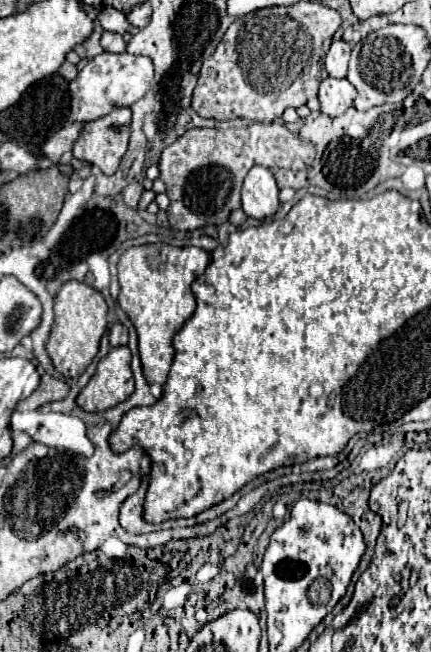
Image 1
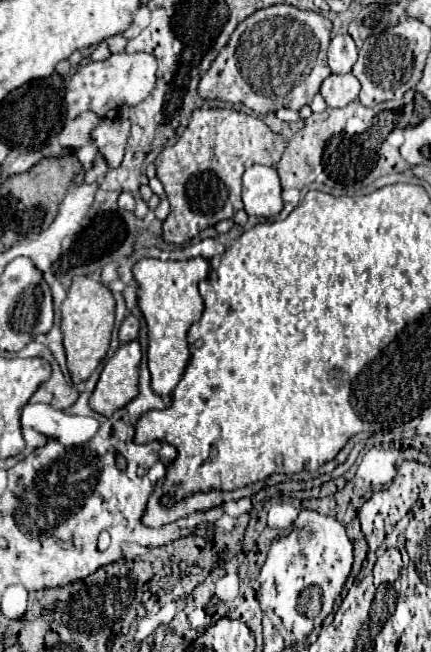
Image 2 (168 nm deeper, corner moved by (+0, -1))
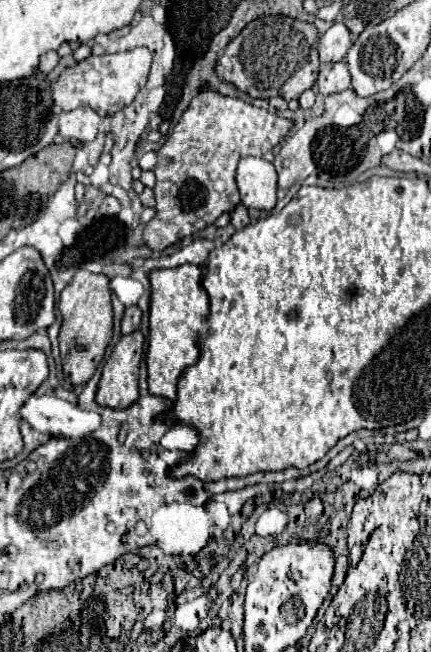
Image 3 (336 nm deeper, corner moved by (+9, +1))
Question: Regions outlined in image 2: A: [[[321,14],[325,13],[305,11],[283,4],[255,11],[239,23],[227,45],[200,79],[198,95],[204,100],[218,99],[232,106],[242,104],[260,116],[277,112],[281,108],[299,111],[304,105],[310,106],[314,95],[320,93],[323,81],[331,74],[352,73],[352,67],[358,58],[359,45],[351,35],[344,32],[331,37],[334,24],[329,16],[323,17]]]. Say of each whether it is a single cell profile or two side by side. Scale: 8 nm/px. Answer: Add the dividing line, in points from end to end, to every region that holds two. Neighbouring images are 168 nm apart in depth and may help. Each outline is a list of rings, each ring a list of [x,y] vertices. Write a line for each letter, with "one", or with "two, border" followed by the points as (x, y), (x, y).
A: two, border (332, 37), (327, 47), (327, 63), (332, 73)

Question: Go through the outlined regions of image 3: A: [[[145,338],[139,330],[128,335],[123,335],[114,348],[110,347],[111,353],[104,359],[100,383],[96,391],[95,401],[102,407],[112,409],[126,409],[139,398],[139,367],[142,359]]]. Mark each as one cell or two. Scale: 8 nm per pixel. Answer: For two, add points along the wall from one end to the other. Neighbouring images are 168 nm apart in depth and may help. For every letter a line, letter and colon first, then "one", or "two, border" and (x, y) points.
A: one

